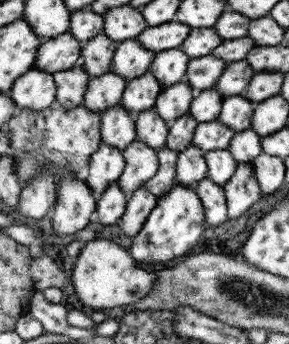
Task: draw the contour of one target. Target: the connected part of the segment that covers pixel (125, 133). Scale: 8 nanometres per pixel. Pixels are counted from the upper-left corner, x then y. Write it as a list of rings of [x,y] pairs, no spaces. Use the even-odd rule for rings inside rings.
[[[120,103],[100,113],[100,141],[106,146],[123,151],[135,140],[135,116]]]

